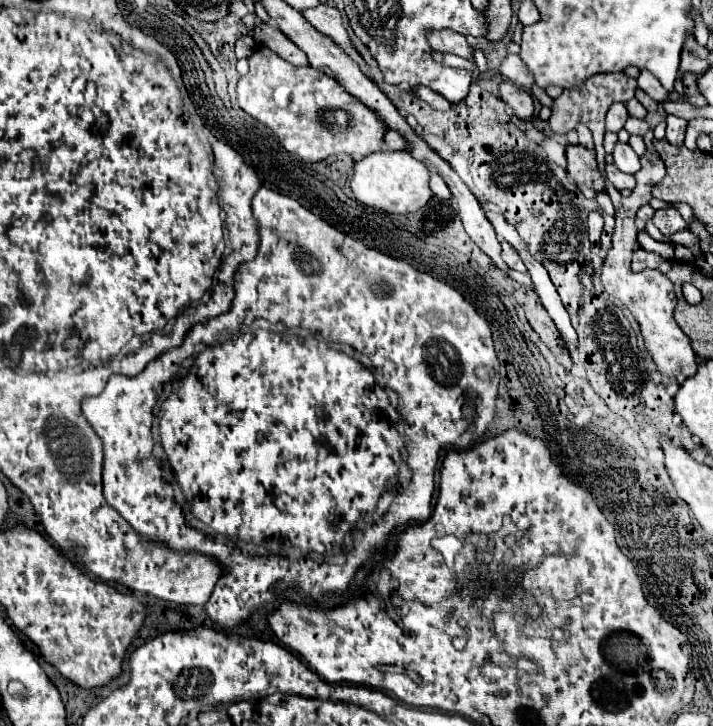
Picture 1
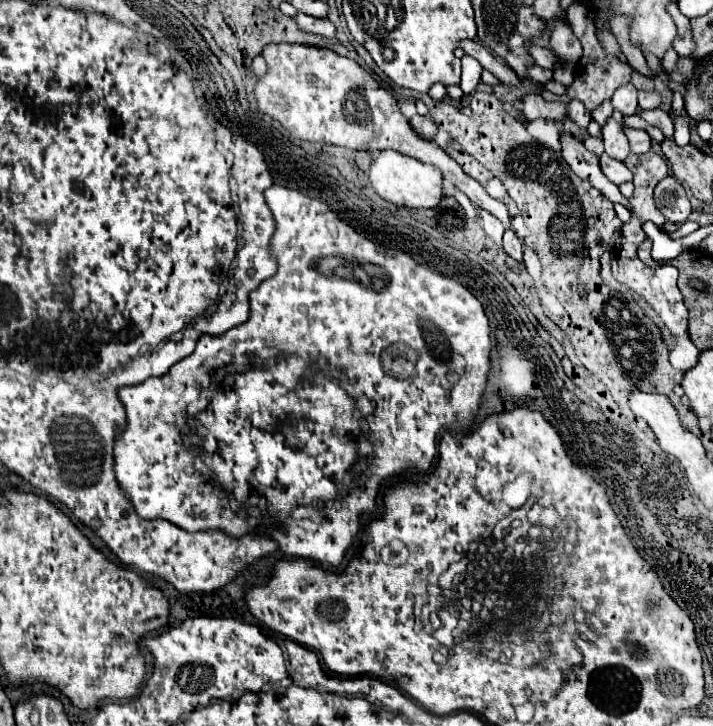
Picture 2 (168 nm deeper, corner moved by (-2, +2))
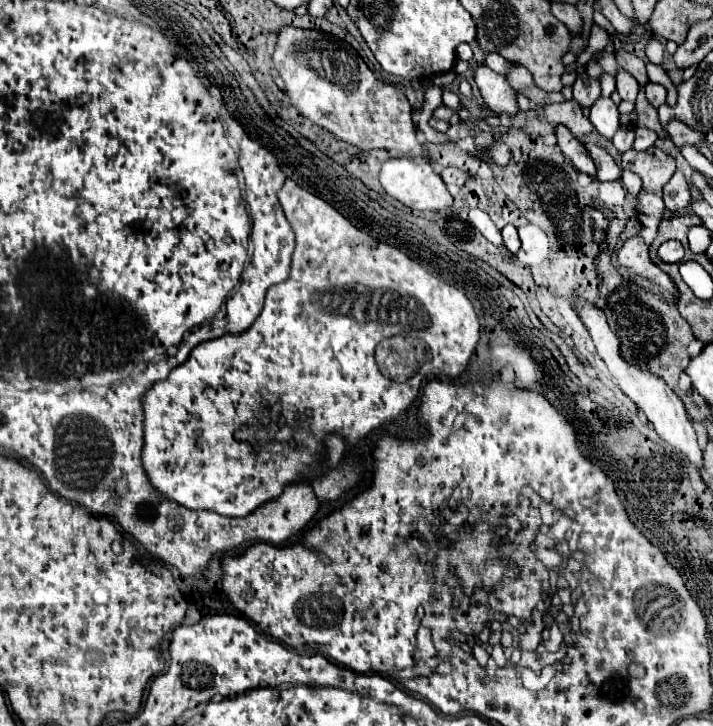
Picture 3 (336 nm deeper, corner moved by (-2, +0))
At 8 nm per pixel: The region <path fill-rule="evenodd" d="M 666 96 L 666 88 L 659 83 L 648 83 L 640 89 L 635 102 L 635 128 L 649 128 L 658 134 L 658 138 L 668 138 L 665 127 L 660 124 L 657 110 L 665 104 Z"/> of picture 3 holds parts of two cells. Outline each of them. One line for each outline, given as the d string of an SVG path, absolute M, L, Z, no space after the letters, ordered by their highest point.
M648 83L648 85L642 87L645 98L647 98L649 105L654 108L660 108L666 102L667 91L664 86L653 83Z
M642 88L640 89L635 105L636 109L634 113L637 117L635 120L635 128L649 128L649 130L658 134L658 138L668 138L665 127L660 124L657 108L649 105Z

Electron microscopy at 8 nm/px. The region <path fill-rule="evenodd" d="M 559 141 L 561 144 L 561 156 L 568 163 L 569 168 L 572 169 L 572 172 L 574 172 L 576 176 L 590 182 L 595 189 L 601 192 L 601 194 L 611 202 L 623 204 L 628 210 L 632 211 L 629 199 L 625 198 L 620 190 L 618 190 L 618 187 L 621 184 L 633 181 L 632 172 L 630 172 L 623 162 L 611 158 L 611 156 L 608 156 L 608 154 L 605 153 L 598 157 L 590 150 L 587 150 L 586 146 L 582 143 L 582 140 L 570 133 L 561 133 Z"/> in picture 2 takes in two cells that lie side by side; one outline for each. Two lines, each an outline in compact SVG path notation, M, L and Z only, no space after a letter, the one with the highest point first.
M563 132L559 136L559 141L561 156L576 176L590 182L595 189L611 202L623 204L628 210L632 211L629 199L621 194L618 190L619 186L610 182L606 175L602 173L599 157L587 150L582 140L570 133Z
M604 153L599 157L599 163L602 173L616 186L633 181L632 172L620 160L611 158L611 156Z

